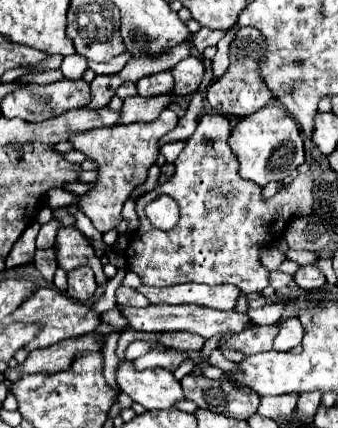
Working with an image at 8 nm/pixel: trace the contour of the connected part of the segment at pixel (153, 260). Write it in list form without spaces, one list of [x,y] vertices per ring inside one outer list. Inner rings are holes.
[[[203,115],[173,163],[173,177],[159,185],[157,191],[137,199],[139,229],[131,235],[125,257],[131,271],[135,271],[145,285],[169,287],[195,281],[205,285],[231,283],[243,293],[263,291],[269,285],[269,271],[261,265],[259,251],[281,237],[291,217],[313,213],[315,181],[309,173],[299,173],[289,185],[265,199],[259,185],[239,175],[237,157],[227,143],[229,135],[231,123],[225,115]],[[163,193],[177,199],[181,207],[179,223],[169,231],[155,229],[143,219],[145,215],[141,215],[141,209]]]

